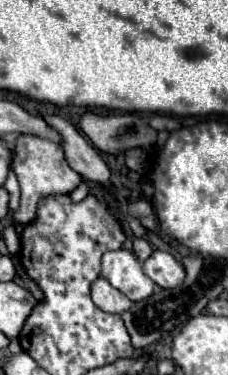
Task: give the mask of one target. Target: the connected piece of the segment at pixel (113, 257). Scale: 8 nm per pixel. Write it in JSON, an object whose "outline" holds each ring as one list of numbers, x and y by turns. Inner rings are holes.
{"outline":[[127,249,107,251,103,255,101,275,131,301,147,299,155,289,155,283,143,273,137,257]]}

